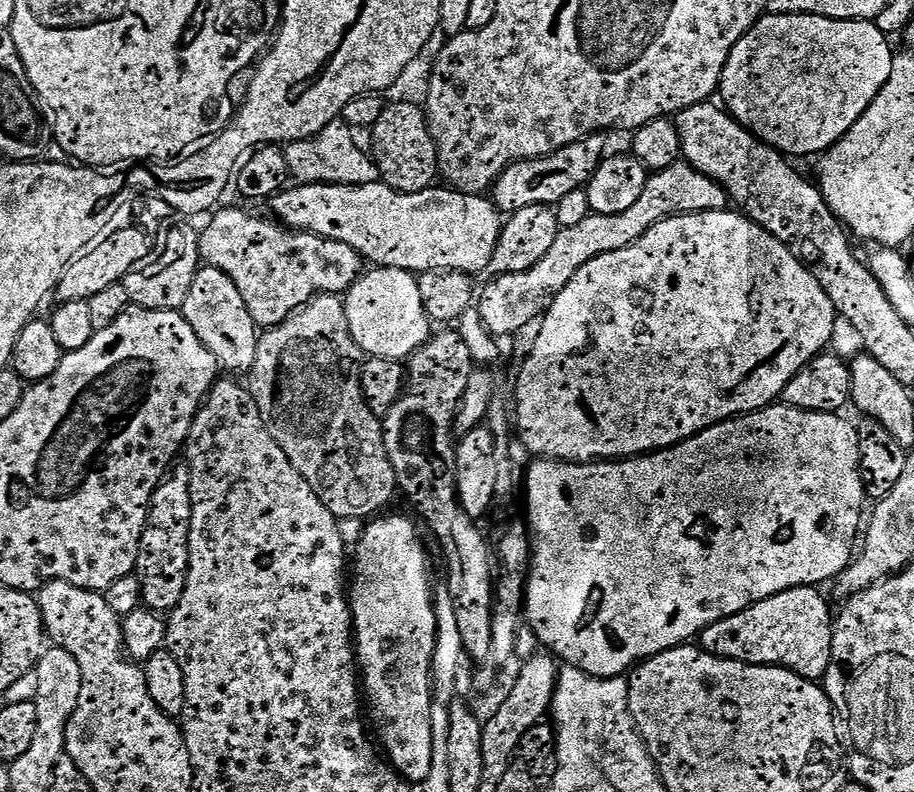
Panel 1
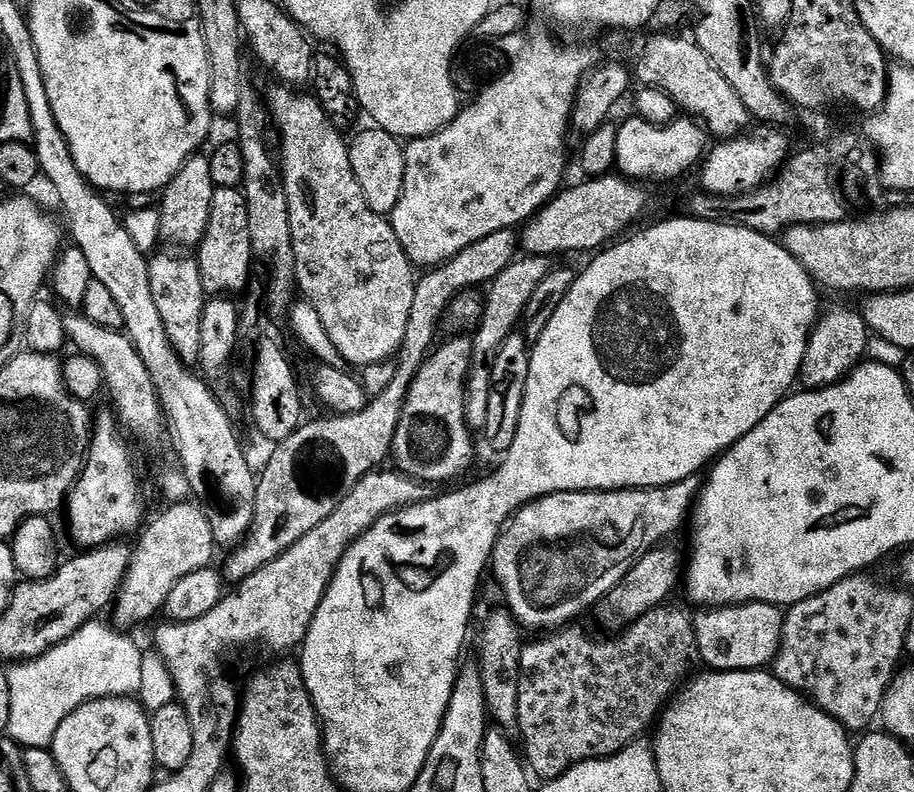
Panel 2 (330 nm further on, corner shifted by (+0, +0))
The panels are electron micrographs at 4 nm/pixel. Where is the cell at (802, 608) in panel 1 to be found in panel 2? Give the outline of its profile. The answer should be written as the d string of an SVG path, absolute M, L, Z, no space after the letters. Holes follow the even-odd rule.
M733 604L704 610L694 620L696 651L709 669L718 672L764 670L776 658L784 625L784 612L775 604Z

